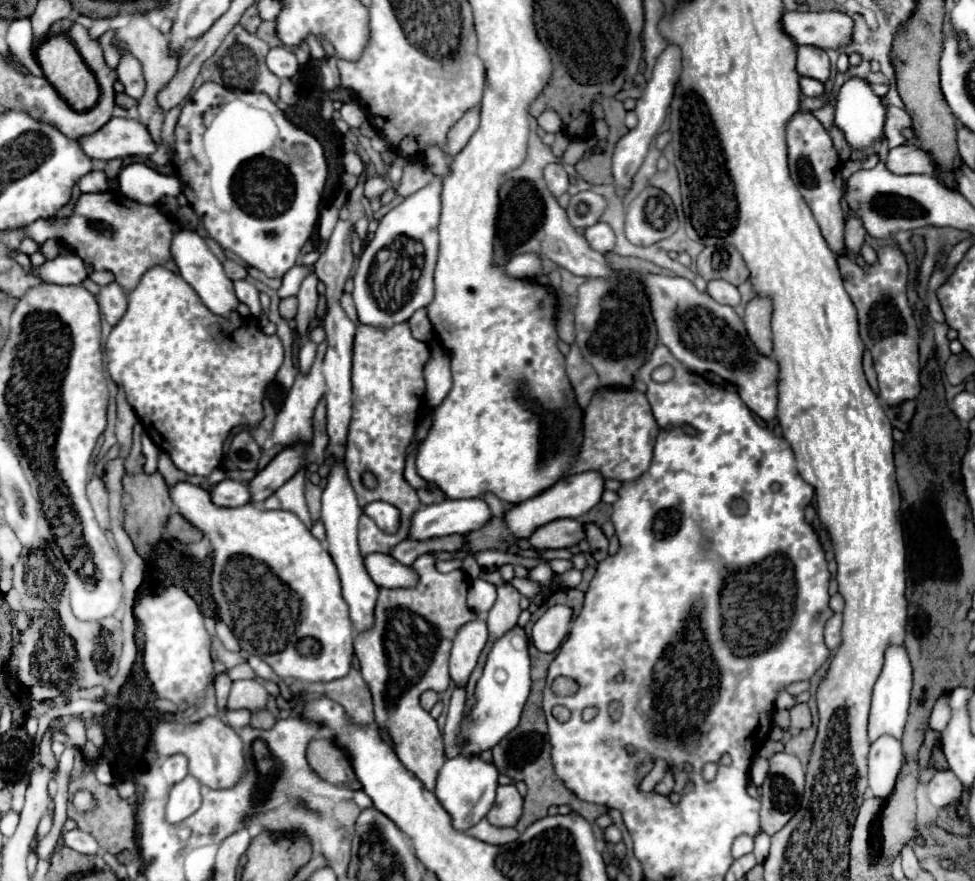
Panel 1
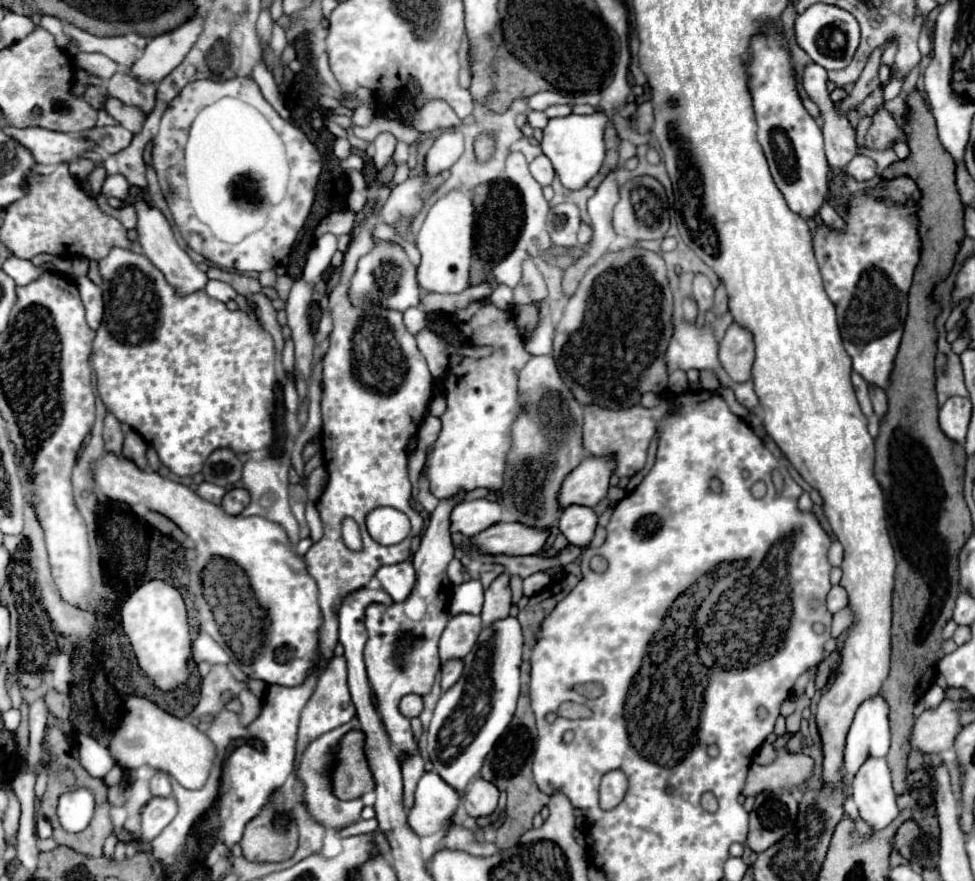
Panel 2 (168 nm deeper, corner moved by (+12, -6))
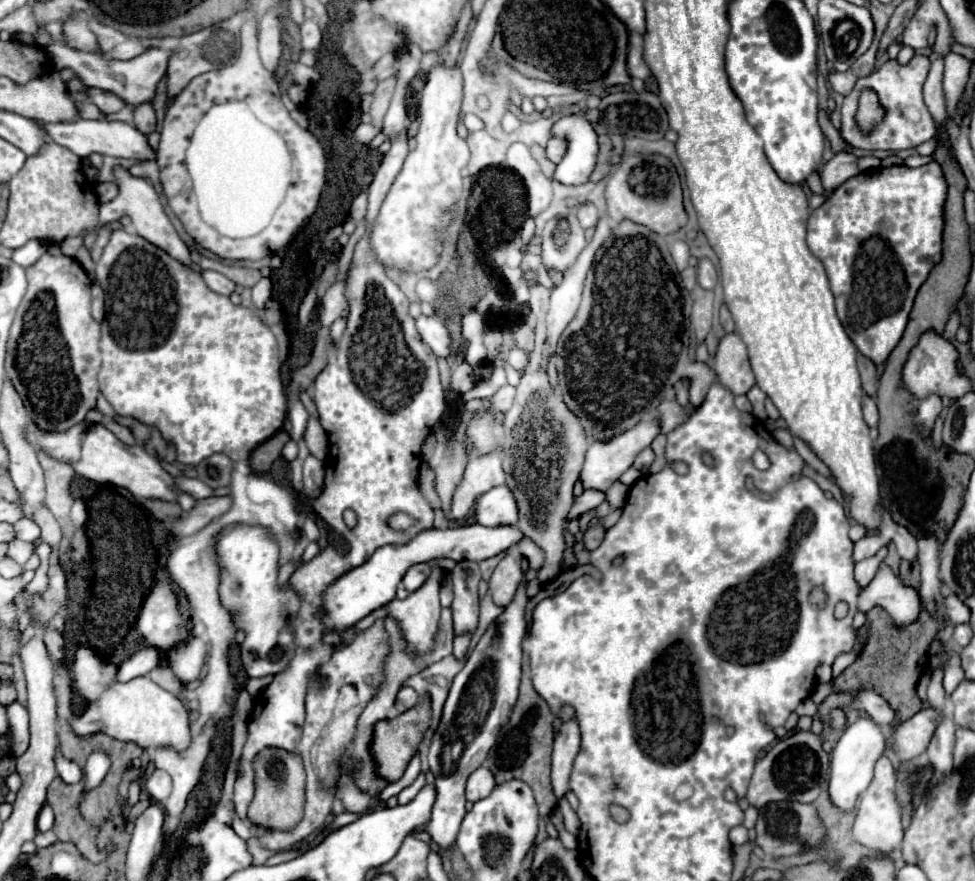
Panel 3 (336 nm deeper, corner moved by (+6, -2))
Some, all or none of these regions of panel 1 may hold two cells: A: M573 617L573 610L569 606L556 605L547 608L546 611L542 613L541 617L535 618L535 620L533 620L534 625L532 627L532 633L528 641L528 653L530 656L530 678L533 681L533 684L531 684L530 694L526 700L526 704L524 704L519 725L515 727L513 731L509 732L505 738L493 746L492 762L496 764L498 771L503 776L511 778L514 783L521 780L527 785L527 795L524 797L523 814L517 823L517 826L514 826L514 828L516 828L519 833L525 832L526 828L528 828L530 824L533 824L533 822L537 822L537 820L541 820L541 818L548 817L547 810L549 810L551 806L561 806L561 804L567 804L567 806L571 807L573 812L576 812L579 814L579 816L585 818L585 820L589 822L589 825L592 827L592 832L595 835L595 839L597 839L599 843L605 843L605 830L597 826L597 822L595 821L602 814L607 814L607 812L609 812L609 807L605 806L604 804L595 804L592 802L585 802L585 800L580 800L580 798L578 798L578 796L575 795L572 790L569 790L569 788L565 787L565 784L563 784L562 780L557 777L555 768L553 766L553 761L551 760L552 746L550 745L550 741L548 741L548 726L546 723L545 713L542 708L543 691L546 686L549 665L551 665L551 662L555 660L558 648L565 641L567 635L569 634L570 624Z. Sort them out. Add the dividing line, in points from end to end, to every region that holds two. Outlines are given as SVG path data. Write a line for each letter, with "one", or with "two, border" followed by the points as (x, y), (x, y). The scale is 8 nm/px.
A: two, border (529, 639), (540, 651), (555, 653)

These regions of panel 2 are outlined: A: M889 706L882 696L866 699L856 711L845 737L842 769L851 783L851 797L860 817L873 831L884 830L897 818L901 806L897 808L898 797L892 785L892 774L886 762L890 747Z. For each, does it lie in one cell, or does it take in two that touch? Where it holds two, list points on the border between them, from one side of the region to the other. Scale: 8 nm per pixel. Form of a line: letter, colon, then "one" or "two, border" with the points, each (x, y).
A: two, border (885, 757), (870, 756), (849, 780)

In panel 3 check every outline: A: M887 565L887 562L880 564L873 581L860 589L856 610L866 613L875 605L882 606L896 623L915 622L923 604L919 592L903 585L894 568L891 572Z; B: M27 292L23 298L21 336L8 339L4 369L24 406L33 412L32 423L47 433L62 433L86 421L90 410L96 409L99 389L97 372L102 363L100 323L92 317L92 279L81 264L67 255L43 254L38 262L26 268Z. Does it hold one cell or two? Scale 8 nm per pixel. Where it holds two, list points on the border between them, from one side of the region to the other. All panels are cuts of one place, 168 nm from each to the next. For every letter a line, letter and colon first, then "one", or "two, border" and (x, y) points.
A: one
B: one

